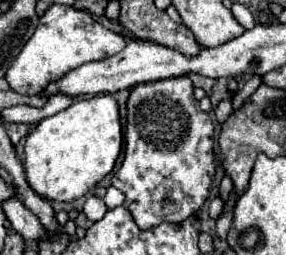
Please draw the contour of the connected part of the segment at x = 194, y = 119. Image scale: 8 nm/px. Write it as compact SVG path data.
M187 76L139 84L131 90L127 100L125 158L121 168L113 174L113 186L125 194L125 208L129 208L141 230L161 222L181 222L201 210L203 202L210 196L215 175L213 136L213 120L207 112L199 110L199 100L195 100L193 84Z

